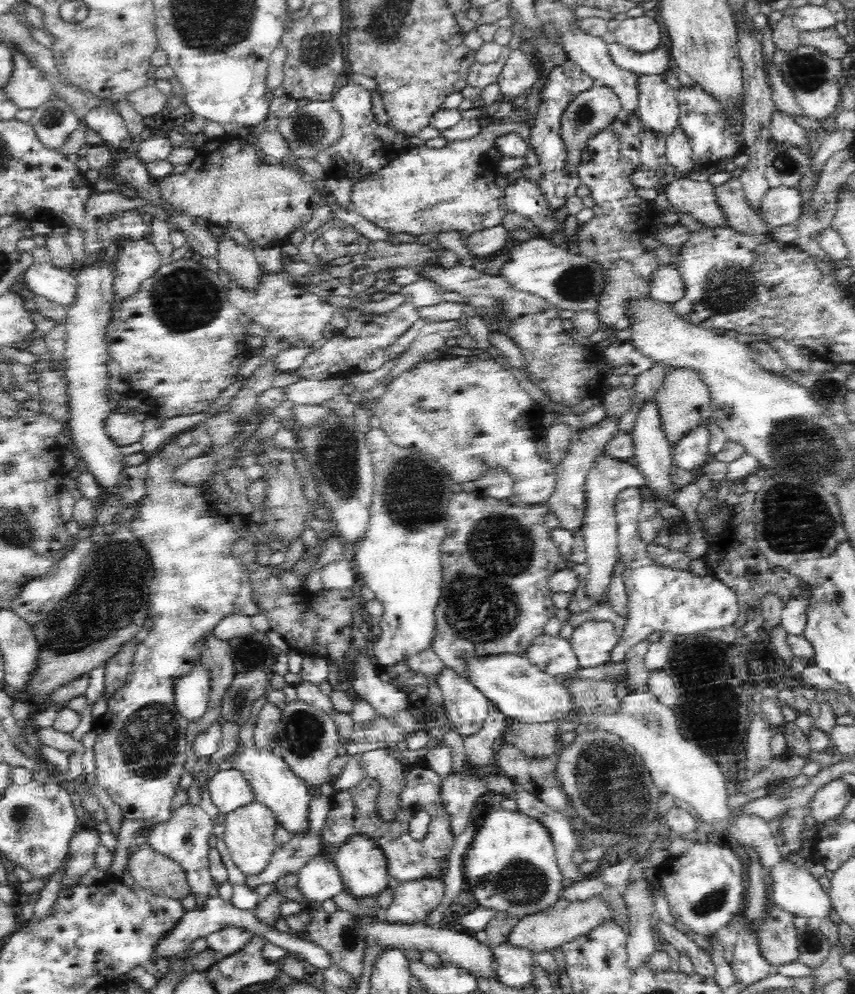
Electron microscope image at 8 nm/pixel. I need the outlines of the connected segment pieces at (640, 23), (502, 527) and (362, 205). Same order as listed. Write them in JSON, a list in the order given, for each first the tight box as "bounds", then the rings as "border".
[{"bounds":[613,15,662,53],"border":[[[642,15],[639,17],[627,17],[618,25],[618,30],[613,31],[613,36],[618,44],[636,51],[636,53],[651,53],[661,44],[662,28],[660,23],[654,17]]]},{"bounds":[431,490,561,681],"border":[[[480,490],[460,491],[453,493],[449,505],[446,508],[447,535],[441,544],[443,551],[443,585],[439,603],[435,608],[436,634],[433,647],[431,648],[443,660],[446,668],[450,667],[452,672],[456,673],[456,677],[462,677],[469,681],[470,660],[483,660],[484,657],[498,657],[503,654],[516,654],[518,656],[527,656],[527,650],[531,648],[535,640],[544,633],[544,624],[555,616],[557,607],[552,602],[552,590],[548,588],[549,578],[559,569],[556,564],[561,557],[557,546],[553,543],[550,528],[546,528],[542,524],[542,520],[546,514],[550,512],[547,503],[542,505],[525,505],[516,495],[509,496],[502,500],[486,496]]]},{"bounds":[350,116,538,247],"border":[[[505,116],[491,120],[491,123],[480,132],[478,136],[465,141],[448,141],[448,144],[440,149],[430,148],[426,145],[412,146],[403,151],[392,162],[388,163],[378,172],[363,176],[358,180],[352,193],[350,211],[356,211],[366,220],[370,220],[381,229],[390,231],[392,234],[406,233],[414,236],[422,234],[438,234],[440,232],[460,232],[464,238],[463,244],[467,247],[467,240],[483,230],[501,225],[503,218],[509,213],[504,200],[504,189],[496,182],[497,175],[488,172],[482,164],[482,156],[495,144],[495,140],[508,132],[521,134],[528,144],[526,152],[526,165],[538,166],[538,156],[530,144],[530,127],[515,116]]]}]

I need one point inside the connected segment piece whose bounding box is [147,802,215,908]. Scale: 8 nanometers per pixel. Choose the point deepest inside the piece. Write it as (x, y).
(184, 838)

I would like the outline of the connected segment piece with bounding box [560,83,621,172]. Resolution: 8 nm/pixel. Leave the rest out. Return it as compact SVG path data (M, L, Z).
M594 83L592 86L572 99L572 102L564 109L560 118L560 136L566 145L566 171L579 172L579 168L585 164L589 151L588 141L593 136L603 133L614 122L621 112L621 104L618 95L607 86Z

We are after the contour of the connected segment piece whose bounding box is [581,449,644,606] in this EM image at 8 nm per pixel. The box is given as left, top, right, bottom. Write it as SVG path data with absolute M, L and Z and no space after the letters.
M605 449L594 456L594 462L590 466L585 482L586 510L581 531L585 540L587 554L586 564L589 566L589 574L586 577L586 598L594 602L594 606L604 605L608 602L608 588L612 570L619 559L617 543L617 516L615 502L618 494L627 488L644 487L644 475L636 466L626 461L612 458L605 453Z

